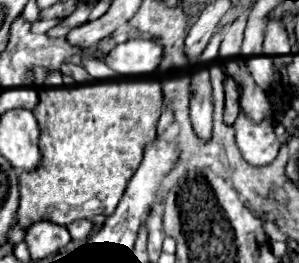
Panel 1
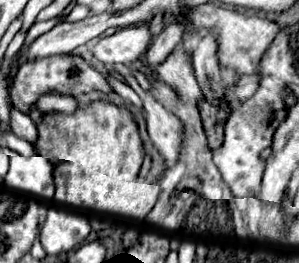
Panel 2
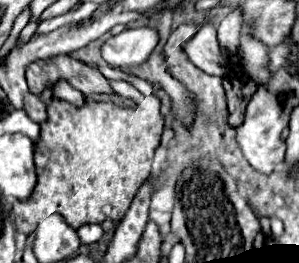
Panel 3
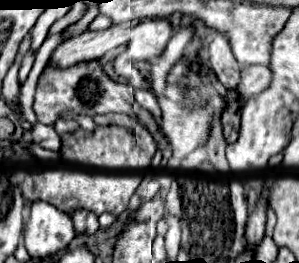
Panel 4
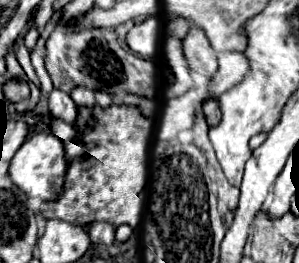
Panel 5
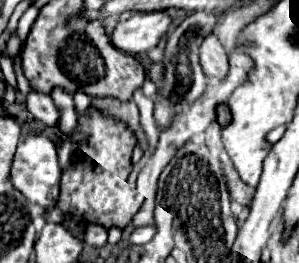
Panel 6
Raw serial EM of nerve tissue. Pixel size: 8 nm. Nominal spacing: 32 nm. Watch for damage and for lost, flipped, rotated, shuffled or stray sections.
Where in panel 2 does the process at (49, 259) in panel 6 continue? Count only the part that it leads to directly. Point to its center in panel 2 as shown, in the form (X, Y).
(64, 228)

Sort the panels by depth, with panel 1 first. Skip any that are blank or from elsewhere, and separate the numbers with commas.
1, 3, 2, 4, 5, 6

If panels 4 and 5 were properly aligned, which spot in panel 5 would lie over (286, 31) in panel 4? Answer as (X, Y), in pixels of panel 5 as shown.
(267, 15)

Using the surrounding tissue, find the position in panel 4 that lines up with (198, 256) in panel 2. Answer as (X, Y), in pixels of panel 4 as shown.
(183, 244)

